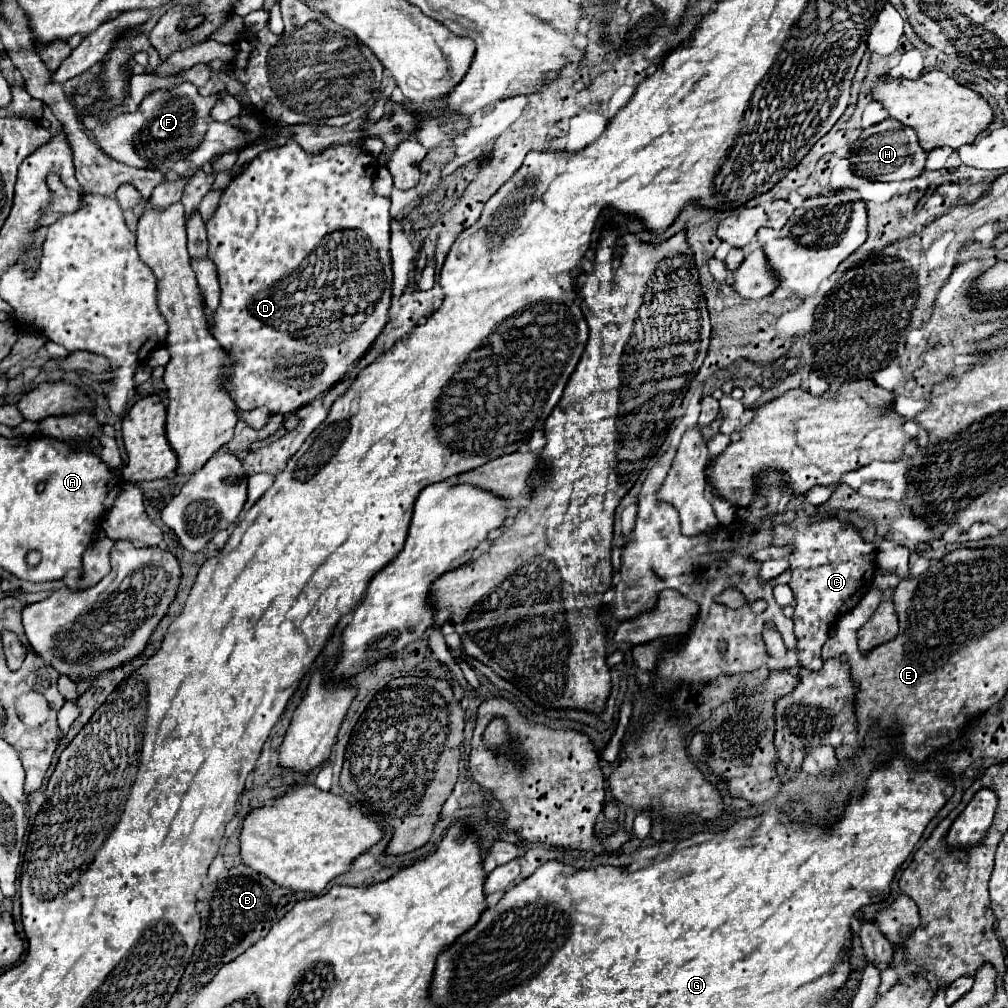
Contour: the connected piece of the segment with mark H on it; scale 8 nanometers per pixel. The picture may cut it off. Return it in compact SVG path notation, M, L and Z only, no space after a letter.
M885 118L883 122L865 128L861 134L863 136L859 140L863 142L863 146L867 146L865 148L865 158L857 158L857 160L853 158L851 160L853 172L857 172L859 176L879 180L879 182L891 182L891 180L915 178L923 172L927 152L919 146L917 134L915 134L913 128L903 126L901 122L897 122L893 118Z

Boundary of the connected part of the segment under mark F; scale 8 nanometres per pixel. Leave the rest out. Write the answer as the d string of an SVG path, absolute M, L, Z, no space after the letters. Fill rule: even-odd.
M183 82L173 90L157 90L147 96L133 114L119 114L109 122L101 122L89 114L81 114L81 122L91 130L101 150L113 160L149 170L165 170L171 164L187 160L187 156L199 146L211 120L211 104L219 94L201 96L197 86Z

